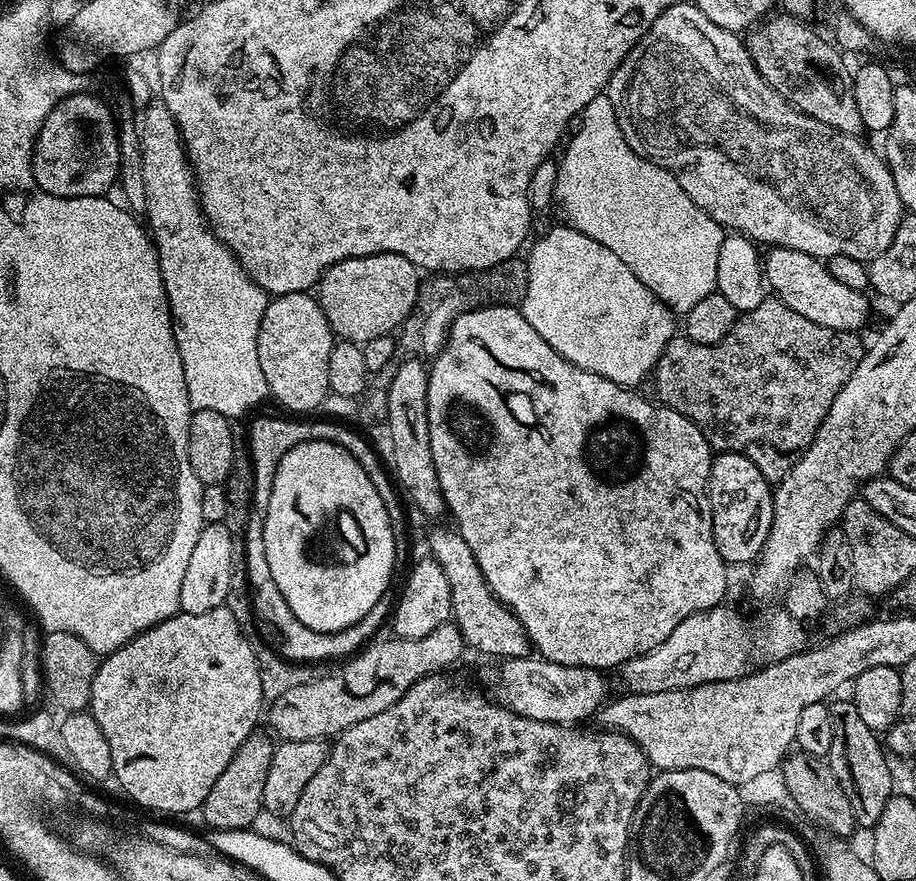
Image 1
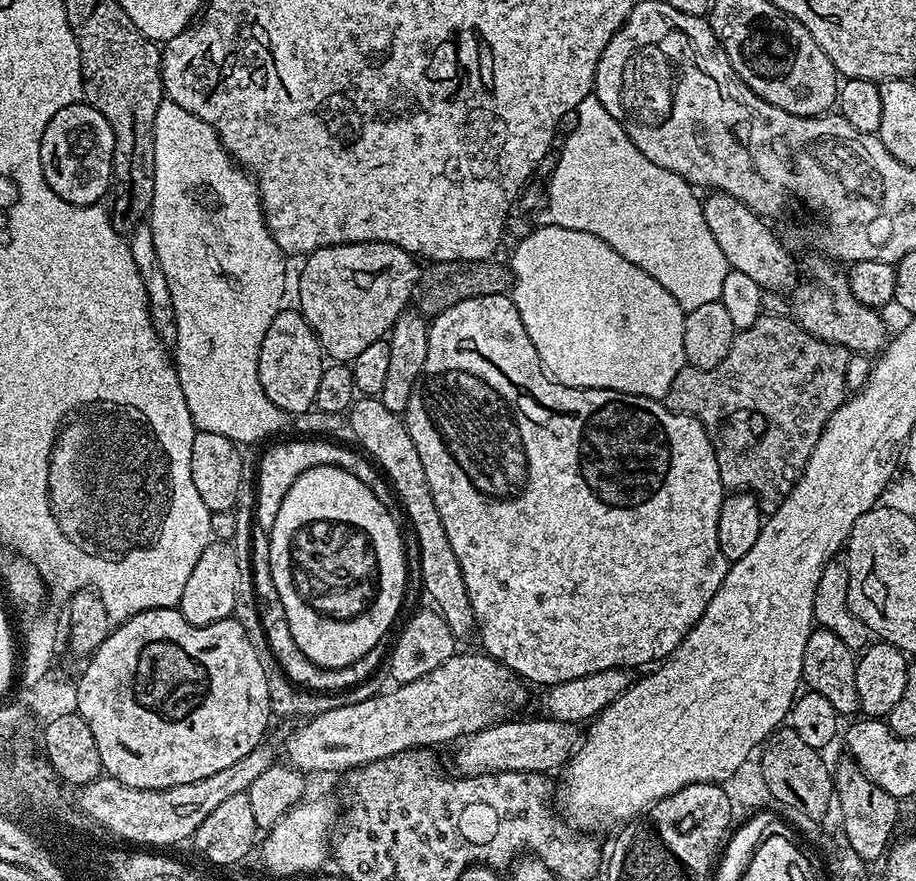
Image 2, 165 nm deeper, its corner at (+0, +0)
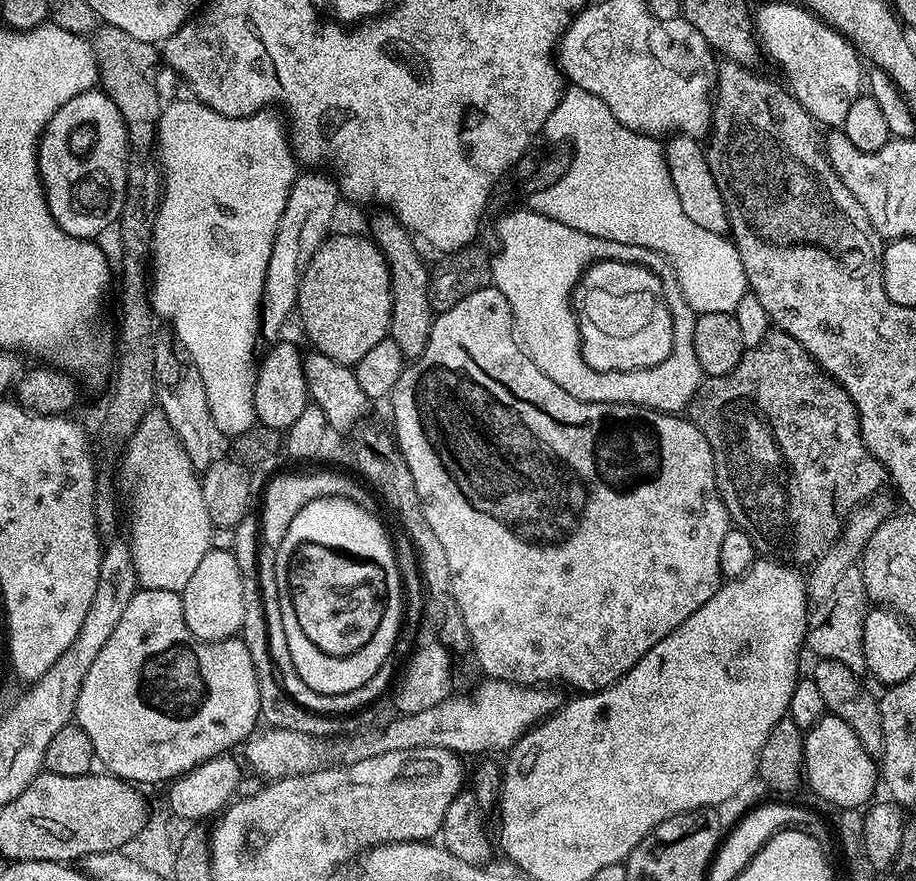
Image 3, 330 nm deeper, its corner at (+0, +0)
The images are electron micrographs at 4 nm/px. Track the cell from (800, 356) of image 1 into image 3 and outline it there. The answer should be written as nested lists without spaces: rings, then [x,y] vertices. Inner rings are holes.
[[[769,330],[766,338],[762,338],[762,342],[758,342],[758,346],[745,348],[744,357],[740,359],[738,366],[734,366],[734,370],[730,370],[730,374],[707,377],[701,383],[696,397],[691,402],[690,419],[693,424],[698,426],[698,430],[702,430],[706,442],[710,442],[710,450],[714,454],[716,488],[728,511],[729,521],[752,539],[752,545],[756,547],[757,553],[779,558],[793,566],[815,565],[819,557],[830,551],[832,544],[839,538],[841,528],[844,527],[850,510],[871,501],[877,495],[875,492],[886,484],[886,469],[866,450],[866,446],[862,442],[860,419],[856,413],[856,407],[846,394],[846,390],[821,368],[820,364],[797,340],[790,338],[790,334],[779,330]]]

